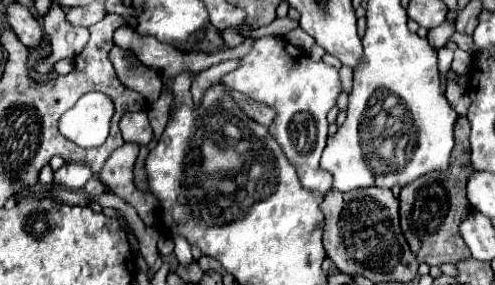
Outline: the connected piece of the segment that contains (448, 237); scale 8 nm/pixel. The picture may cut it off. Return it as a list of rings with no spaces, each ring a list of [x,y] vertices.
[[[458,117],[454,125],[454,149],[452,159],[446,171],[434,171],[428,175],[418,177],[416,181],[402,187],[400,193],[400,225],[404,231],[410,249],[418,255],[418,261],[428,265],[442,265],[442,263],[460,263],[470,259],[470,249],[466,247],[464,239],[460,237],[460,223],[468,213],[474,211],[466,197],[466,183],[468,177],[474,173],[470,165],[470,123],[466,117]]]

